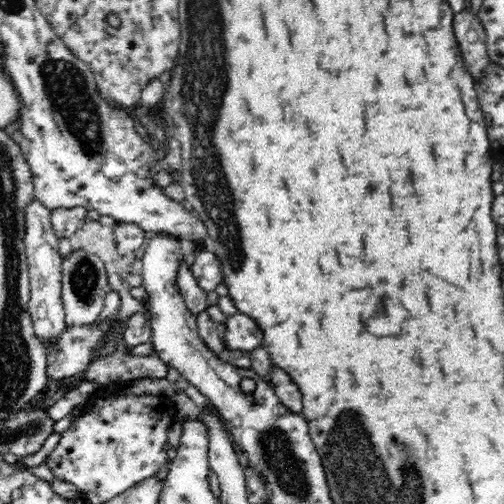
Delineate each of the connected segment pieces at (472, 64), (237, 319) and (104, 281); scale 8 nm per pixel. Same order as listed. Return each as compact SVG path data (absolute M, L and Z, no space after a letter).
M467 9L454 13L453 18L454 32L464 63L474 78L482 78L485 75L484 70L491 63L487 53L484 27L478 17Z
M239 313L227 318L225 323L224 347L232 351L248 352L262 347L264 333L251 316Z
M73 249L69 256L62 259L62 305L64 305L66 327L85 326L98 320L105 304L105 297L109 290L109 276L104 261L96 254L82 249Z

